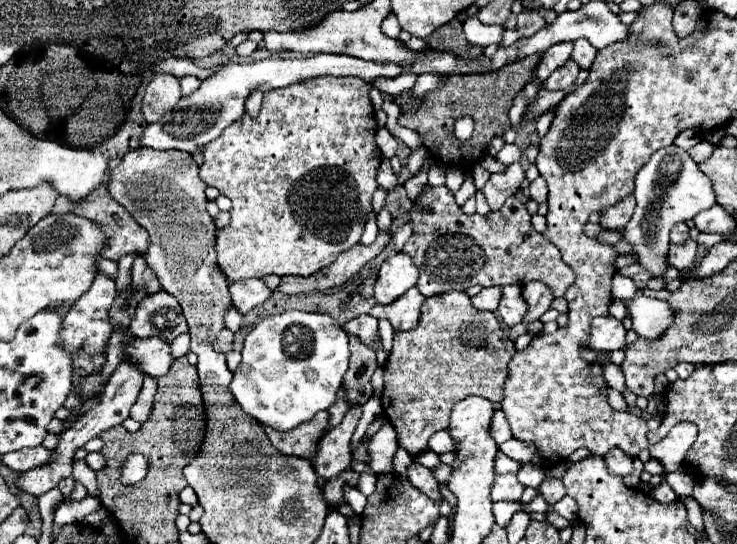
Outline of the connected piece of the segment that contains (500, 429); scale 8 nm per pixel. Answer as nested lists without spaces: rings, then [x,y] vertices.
[[[502,409],[494,411],[494,415],[492,415],[492,423],[490,423],[490,435],[492,435],[492,439],[494,439],[498,445],[502,445],[504,441],[512,439],[510,425],[508,425],[506,415],[502,413]]]

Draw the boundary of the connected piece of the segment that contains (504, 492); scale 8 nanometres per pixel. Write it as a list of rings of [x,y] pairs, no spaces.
[[[514,473],[508,475],[496,475],[492,483],[492,501],[520,501],[524,491],[524,485],[518,483]]]

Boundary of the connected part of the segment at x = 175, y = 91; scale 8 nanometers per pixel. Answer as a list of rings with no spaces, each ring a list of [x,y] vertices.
[[[154,75],[144,91],[142,101],[142,113],[148,123],[156,123],[156,119],[162,119],[162,115],[172,109],[180,101],[180,81],[174,75]]]

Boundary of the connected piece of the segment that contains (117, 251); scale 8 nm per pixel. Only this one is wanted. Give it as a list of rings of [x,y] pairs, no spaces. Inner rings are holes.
[[[98,195],[80,203],[72,203],[72,213],[100,223],[106,235],[106,245],[100,249],[100,257],[118,261],[122,255],[136,251],[144,253],[148,247],[146,231],[120,207],[112,197]]]

